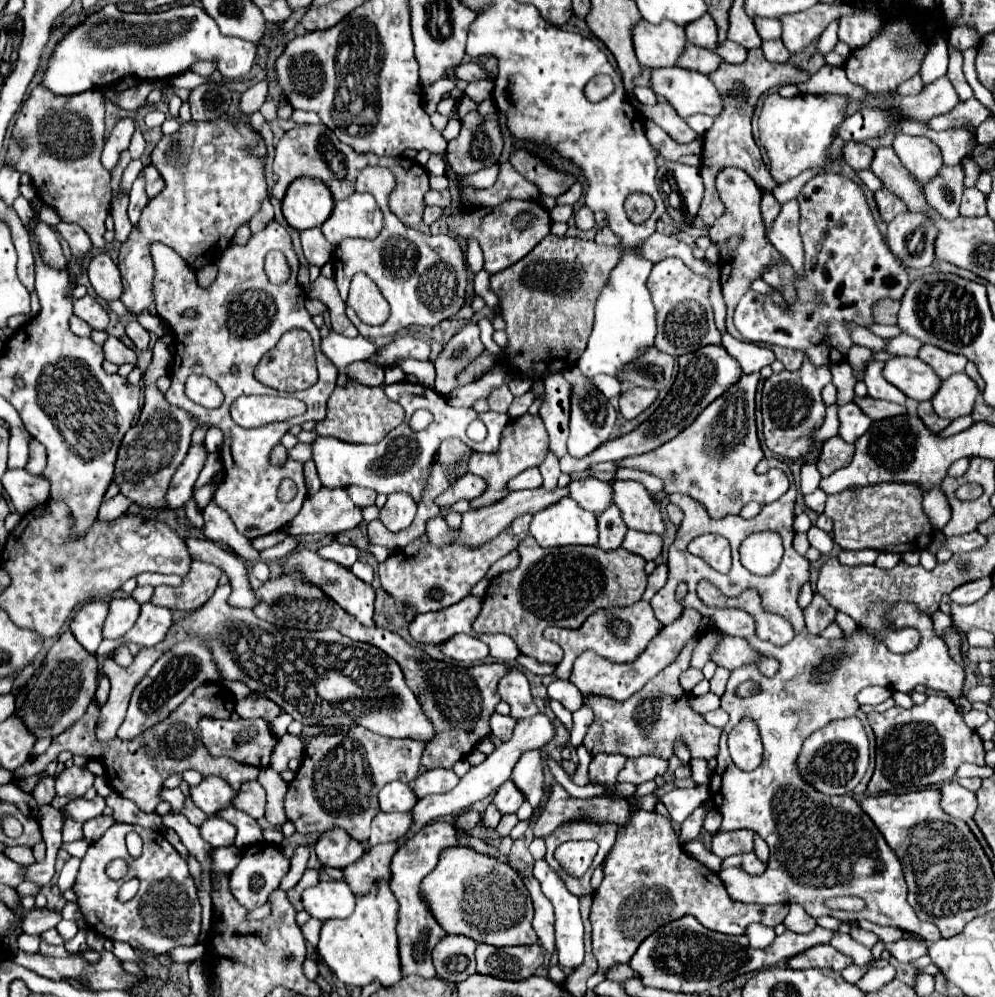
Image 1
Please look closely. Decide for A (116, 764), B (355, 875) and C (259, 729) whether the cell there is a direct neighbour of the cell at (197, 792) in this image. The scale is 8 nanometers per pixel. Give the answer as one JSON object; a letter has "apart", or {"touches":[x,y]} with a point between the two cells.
{"A":{"touches":[221,778]},"B":"apart","C":"apart"}

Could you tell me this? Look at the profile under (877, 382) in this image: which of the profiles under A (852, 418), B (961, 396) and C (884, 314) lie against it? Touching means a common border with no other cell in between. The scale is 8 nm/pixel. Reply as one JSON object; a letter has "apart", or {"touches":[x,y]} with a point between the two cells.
{"A":"apart","B":"apart","C":"apart"}

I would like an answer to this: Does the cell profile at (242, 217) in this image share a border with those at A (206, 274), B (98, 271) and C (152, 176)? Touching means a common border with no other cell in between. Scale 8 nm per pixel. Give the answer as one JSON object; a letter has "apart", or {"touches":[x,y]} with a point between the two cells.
{"A":{"touches":[204,266]},"B":{"touches":[120,280]},"C":{"touches":[160,176]}}

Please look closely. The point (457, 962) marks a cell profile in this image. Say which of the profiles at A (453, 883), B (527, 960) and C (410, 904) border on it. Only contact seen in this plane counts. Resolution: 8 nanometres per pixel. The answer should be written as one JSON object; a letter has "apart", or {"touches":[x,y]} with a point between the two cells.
{"A":{"touches":[463,935]},"B":{"touches":[475,958]},"C":{"touches":[431,956]}}

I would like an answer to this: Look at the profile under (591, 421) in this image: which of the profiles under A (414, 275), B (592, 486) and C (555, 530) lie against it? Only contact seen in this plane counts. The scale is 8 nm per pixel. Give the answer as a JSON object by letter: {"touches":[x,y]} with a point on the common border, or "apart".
{"A":"apart","B":"apart","C":"apart"}

